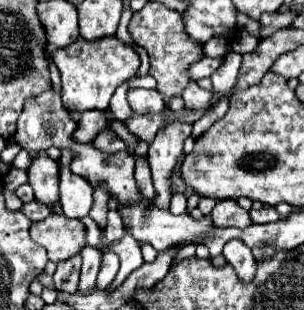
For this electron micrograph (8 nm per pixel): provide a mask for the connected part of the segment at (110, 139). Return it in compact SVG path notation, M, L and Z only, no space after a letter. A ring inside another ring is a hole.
M110 127L102 129L102 131L96 135L96 139L94 139L92 143L94 143L94 147L98 147L100 151L106 153L114 153L117 149L130 151L130 147L128 147L128 145L110 129Z

